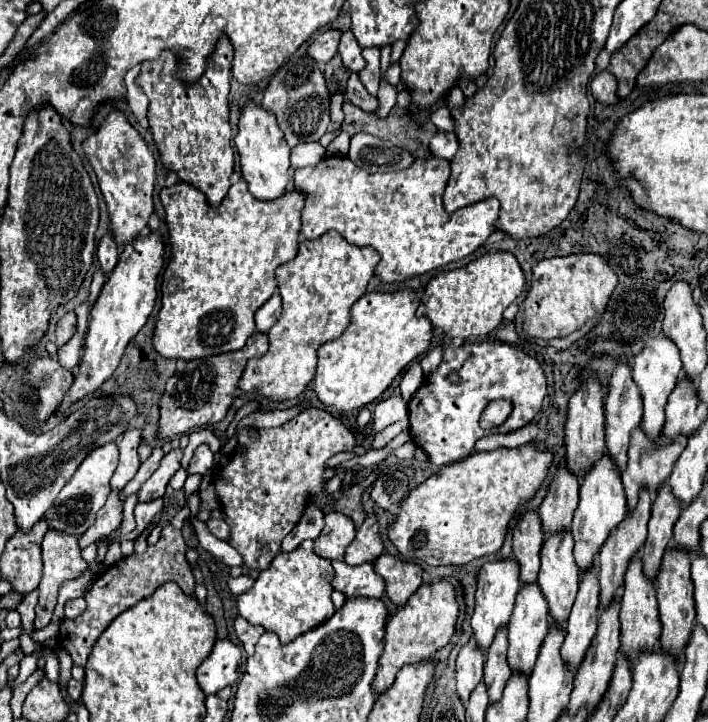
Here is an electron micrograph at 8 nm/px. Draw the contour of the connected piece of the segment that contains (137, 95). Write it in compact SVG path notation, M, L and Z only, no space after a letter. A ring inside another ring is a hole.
M139 65L133 67L127 75L125 75L125 85L127 85L127 105L131 109L131 113L135 115L137 121L143 121L143 117L147 115L147 97L141 93L141 89L137 87L135 79L139 75Z

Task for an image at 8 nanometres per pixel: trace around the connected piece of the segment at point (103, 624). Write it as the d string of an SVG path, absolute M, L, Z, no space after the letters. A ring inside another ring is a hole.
M165 525L157 545L149 547L145 553L133 553L131 557L123 557L119 563L107 567L103 573L97 575L93 587L85 595L87 609L75 619L63 619L61 629L59 629L59 643L71 655L75 665L85 667L87 657L89 657L95 641L107 629L107 625L119 613L137 605L141 599L147 599L149 595L153 595L153 591L157 587L161 587L163 583L175 581L185 595L193 595L195 577L193 577L193 571L185 559L185 551L187 551L187 545L183 541L181 531L175 529L173 525Z

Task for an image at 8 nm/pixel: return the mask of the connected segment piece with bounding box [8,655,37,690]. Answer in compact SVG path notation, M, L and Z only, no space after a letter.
M27 655L27 657L23 657L21 663L19 663L19 667L21 667L19 675L17 675L14 682L8 683L8 686L13 690L15 687L21 685L23 681L35 671L35 663L37 663L37 655Z

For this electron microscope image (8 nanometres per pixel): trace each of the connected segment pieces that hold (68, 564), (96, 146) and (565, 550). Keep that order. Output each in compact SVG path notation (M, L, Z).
M47 531L41 549L43 579L39 583L39 603L35 607L35 629L49 625L59 585L63 581L79 577L87 569L75 537L63 537L63 533Z
M121 111L109 113L99 131L83 141L83 151L89 157L91 167L99 179L99 189L103 193L111 219L111 235L115 237L119 247L125 247L141 233L153 213L153 153Z
M569 529L565 531L559 531L555 533L553 537L549 535L545 541L543 541L543 547L541 547L541 569L539 569L539 577L537 577L537 583L549 603L549 609L551 609L551 617L553 617L553 623L557 625L563 625L567 621L567 613L571 611L571 605L575 601L575 593L577 593L577 585L579 585L579 567L573 559L573 535Z

